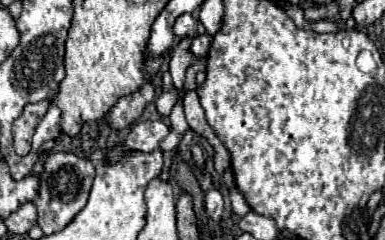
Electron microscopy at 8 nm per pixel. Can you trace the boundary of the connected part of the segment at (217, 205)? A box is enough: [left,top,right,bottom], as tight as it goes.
[204,189,224,221]

